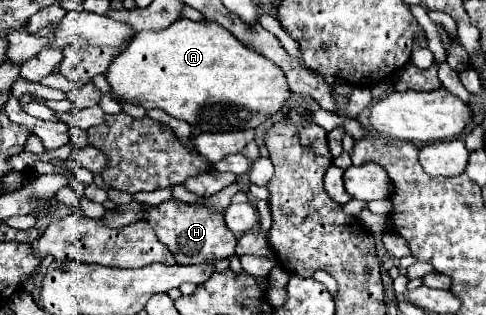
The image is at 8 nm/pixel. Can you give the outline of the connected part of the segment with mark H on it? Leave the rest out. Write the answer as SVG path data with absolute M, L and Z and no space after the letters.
M169 199L159 203L157 207L143 205L143 219L151 225L159 241L169 247L169 251L181 265L217 261L235 253L237 237L233 235L233 231L227 231L223 213L207 203L183 203L177 199Z

